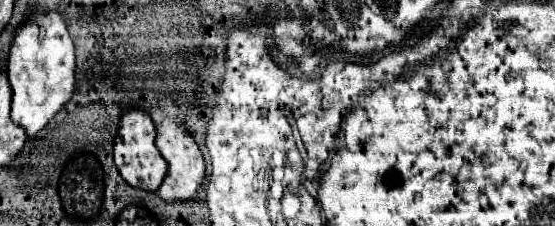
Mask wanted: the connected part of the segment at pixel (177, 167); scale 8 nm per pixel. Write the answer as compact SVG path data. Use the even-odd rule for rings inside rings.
M165 119L159 127L157 127L157 149L161 151L161 155L165 157L165 161L169 163L169 173L165 177L165 181L159 187L159 197L169 203L185 203L185 201L193 201L203 179L205 179L205 163L203 163L203 155L197 147L197 143L193 141L193 137L189 137L183 129L183 125L175 123L173 119Z

